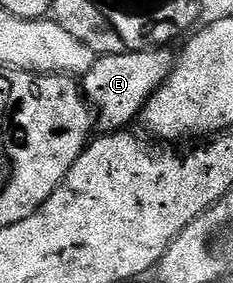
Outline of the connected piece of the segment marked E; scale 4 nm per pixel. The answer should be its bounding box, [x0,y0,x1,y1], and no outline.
[81,48,176,131]

